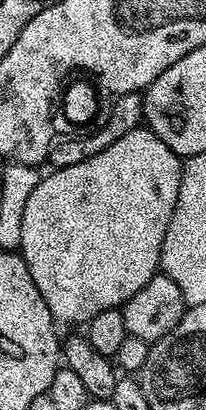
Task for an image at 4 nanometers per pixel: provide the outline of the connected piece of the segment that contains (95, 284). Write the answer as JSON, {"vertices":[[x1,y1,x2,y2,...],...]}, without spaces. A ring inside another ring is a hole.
{"vertices":[[141,128,126,132,126,136,114,140,114,144,110,144,110,148,102,148,102,152,98,152,98,156,90,156,90,160,82,160,82,164,74,164,71,168,52,170,48,172,48,175,45,173,41,177,34,192,31,192,26,202,26,210,22,215,22,236,18,253,26,260,26,268,30,268,30,276,34,280,34,284,38,284,38,292,42,292,42,300,46,300,53,318,61,323,81,322,81,324,87,324,100,312,123,307,124,303,128,302,140,288,144,288,147,282,158,274,162,240,166,236,170,216,174,216,174,208,178,204,181,169,181,158,153,130]]}

